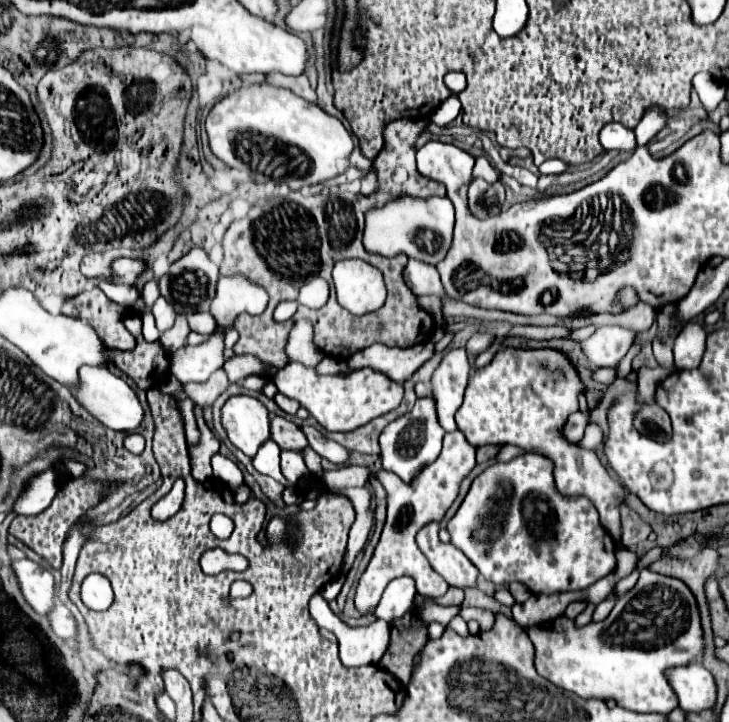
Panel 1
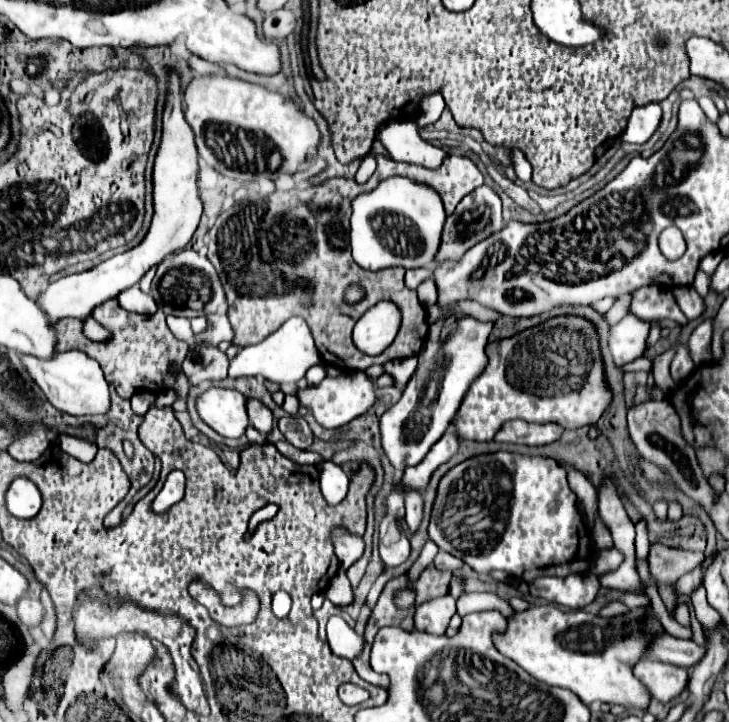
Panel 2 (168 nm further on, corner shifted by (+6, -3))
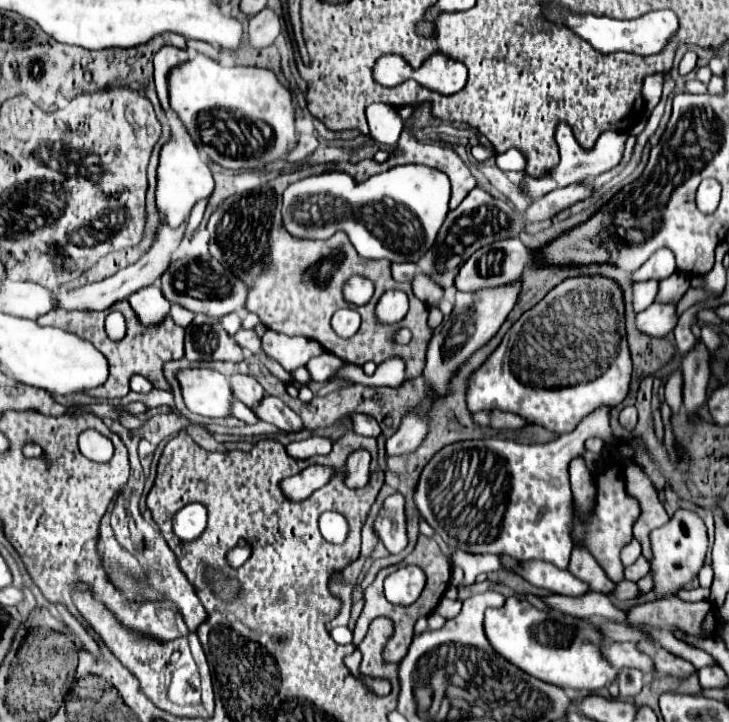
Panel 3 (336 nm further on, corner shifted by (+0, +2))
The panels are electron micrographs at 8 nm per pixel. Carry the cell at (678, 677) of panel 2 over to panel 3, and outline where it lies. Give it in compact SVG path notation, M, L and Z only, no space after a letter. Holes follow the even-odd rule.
M606 643L606 659L610 659L614 669L622 667L636 667L644 673L652 673L652 659L640 653L634 643Z

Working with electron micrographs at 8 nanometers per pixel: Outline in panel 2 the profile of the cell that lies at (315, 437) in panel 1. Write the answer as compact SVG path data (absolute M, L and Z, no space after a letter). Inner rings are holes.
M300 414L280 418L280 420L278 420L278 428L280 428L282 434L286 436L286 440L288 440L292 446L300 448L300 450L310 448L310 444L314 442L314 434L312 434L312 430L308 428L306 420L304 420Z

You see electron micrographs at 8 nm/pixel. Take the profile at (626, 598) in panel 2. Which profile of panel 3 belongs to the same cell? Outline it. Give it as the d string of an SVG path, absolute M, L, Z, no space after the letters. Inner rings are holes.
M698 587L692 590L682 589L675 596L680 597L684 601L696 602L708 599L710 595L709 588Z

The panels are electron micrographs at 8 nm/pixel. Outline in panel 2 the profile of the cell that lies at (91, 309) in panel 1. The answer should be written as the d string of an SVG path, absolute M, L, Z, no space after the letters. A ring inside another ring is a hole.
M86 316L84 318L84 336L94 340L94 342L104 342L104 340L110 340L110 332L104 330L100 324L96 324L96 320L92 316Z

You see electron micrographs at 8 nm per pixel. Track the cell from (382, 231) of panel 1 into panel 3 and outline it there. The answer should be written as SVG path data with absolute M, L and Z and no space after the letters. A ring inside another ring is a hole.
M398 165L384 173L372 175L370 179L356 183L352 175L344 171L326 171L290 183L284 191L282 223L290 235L298 239L328 239L336 231L344 231L354 249L366 259L388 259L392 263L416 263L432 245L438 229L448 213L450 181L448 177L426 165Z

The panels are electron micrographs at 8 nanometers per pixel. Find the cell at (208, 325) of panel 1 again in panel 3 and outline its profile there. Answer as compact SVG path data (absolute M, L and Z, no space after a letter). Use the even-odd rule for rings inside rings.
M230 313L230 315L222 317L220 321L222 321L224 329L226 329L230 335L236 335L236 333L238 333L238 329L242 327L242 319L240 319L240 315L236 315L236 313Z

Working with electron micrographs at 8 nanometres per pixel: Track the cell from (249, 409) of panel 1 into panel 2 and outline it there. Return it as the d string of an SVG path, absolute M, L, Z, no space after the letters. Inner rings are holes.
M210 388L198 400L196 408L200 418L224 438L242 438L250 424L246 398L236 390Z

